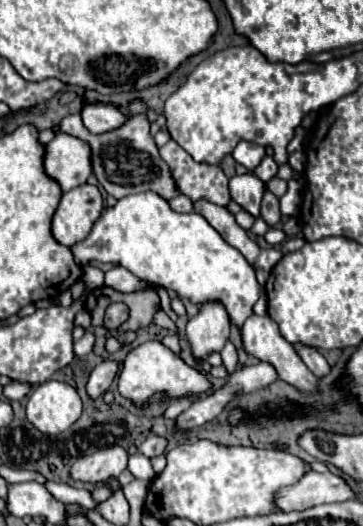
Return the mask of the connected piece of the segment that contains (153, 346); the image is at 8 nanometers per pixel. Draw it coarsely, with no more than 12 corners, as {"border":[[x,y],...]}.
{"border":[[162,341],[134,347],[118,391],[138,409],[154,393],[198,397],[208,377]]}

